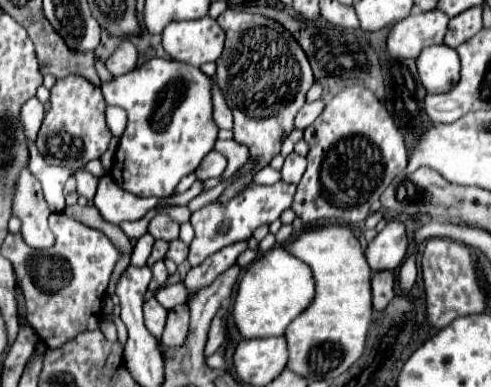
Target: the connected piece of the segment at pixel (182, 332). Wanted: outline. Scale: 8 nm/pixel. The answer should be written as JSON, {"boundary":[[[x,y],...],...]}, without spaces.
{"boundary":[[[178,305],[174,309],[168,311],[166,317],[166,327],[162,333],[162,343],[166,347],[177,347],[182,343],[182,339],[186,339],[190,321],[190,313],[186,305]]]}

